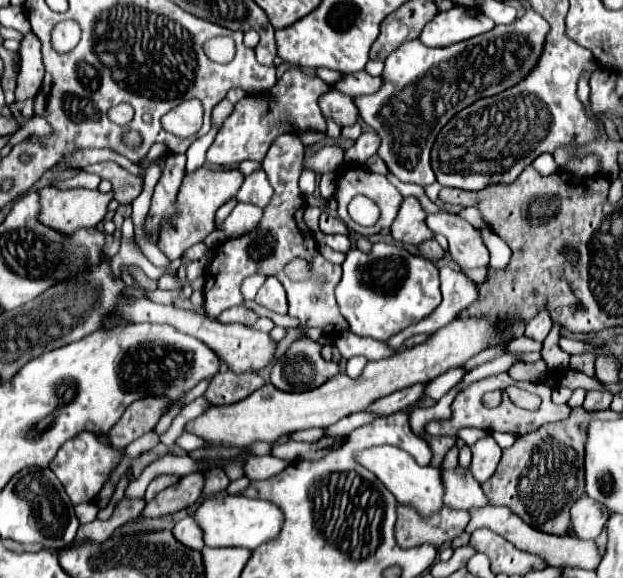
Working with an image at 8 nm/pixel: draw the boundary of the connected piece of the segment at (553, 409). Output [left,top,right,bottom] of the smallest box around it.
[425,372,571,436]

